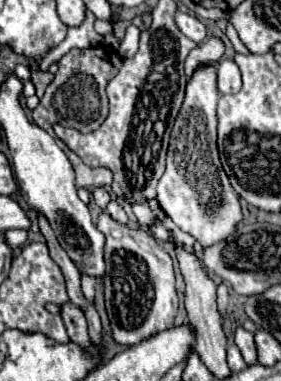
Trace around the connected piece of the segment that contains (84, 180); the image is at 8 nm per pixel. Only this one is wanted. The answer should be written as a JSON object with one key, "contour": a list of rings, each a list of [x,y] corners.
{"contour":[[[64,149],[64,153],[72,161],[74,175],[76,175],[76,187],[92,189],[92,187],[102,187],[102,185],[110,185],[112,183],[112,171],[110,169],[102,169],[102,167],[92,169],[92,167],[84,165],[82,159],[78,155],[74,155],[70,149]]]}

